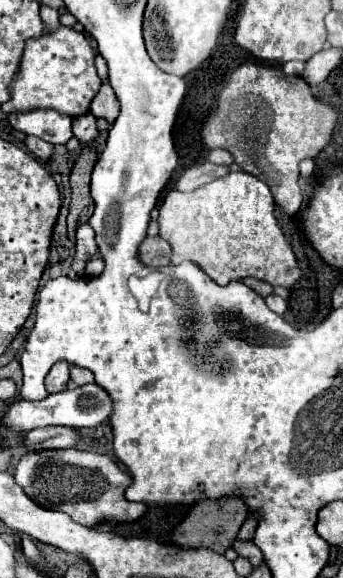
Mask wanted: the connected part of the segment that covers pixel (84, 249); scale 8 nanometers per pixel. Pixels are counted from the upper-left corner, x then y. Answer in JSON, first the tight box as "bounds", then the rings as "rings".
{"bounds":[68,223,96,279],"rings":[[[86,223],[86,225],[80,225],[76,229],[76,255],[74,255],[74,261],[72,261],[72,267],[68,271],[68,277],[70,279],[80,279],[84,277],[84,267],[86,263],[90,261],[90,257],[96,253],[96,239],[94,239],[94,229]]]}

